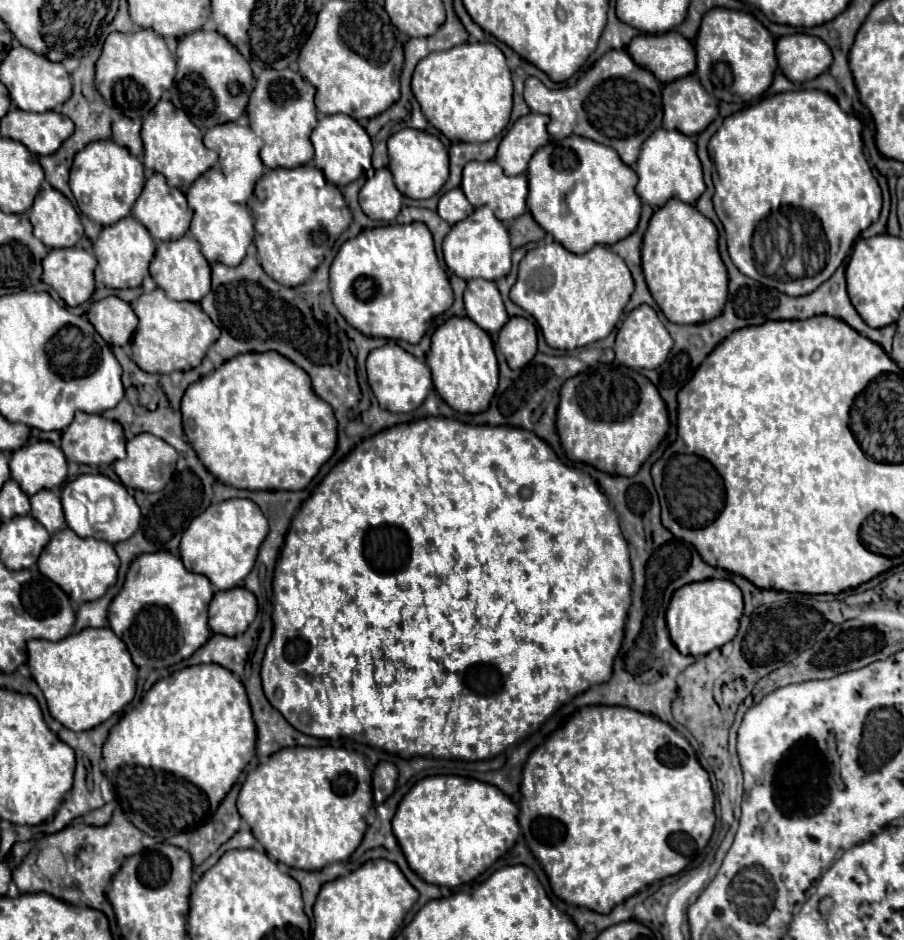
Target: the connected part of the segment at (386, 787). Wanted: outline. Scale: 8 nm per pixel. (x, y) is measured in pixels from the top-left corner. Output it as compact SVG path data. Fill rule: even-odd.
M380 761L374 769L374 801L384 803L396 788L398 769L394 763Z

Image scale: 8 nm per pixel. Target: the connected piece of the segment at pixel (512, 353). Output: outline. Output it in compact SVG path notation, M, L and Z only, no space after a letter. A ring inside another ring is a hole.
M512 317L500 331L498 351L506 357L510 369L520 369L536 355L536 327L524 317Z

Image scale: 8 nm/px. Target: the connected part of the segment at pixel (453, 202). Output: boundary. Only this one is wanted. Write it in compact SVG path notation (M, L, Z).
M452 189L448 193L444 193L440 197L440 203L438 203L438 215L448 221L450 225L458 223L458 221L464 221L470 213L474 211L474 207L470 205L470 201L464 197L462 189Z

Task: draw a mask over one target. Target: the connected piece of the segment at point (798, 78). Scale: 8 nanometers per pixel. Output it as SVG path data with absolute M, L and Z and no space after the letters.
M796 33L776 41L776 59L790 81L804 83L816 79L832 65L832 51L820 37Z

